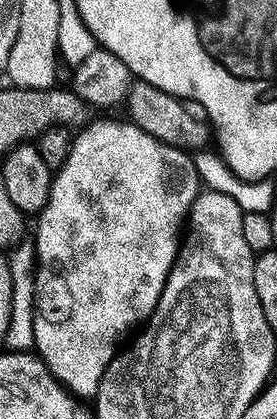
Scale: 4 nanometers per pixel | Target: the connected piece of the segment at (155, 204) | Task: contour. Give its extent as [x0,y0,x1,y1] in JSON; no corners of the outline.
[33,117,201,401]

